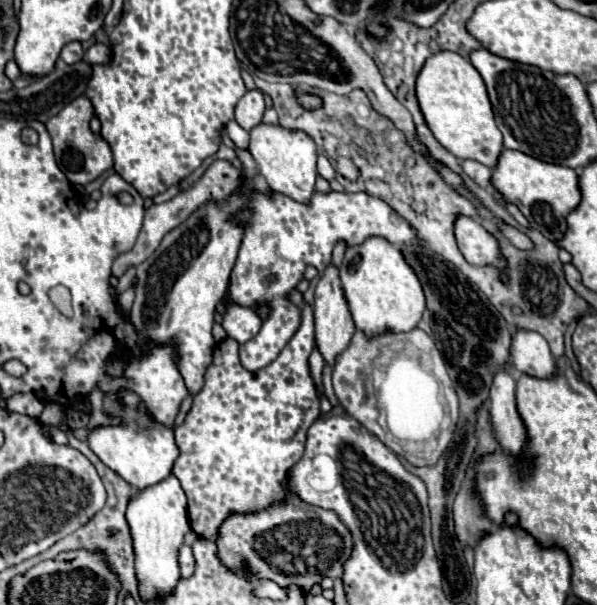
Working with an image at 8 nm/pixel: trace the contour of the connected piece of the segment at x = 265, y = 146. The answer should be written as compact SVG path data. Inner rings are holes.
M259 124L251 130L249 152L253 154L255 162L259 164L261 176L267 180L273 192L289 196L291 200L299 204L311 202L311 196L315 192L315 180L317 180L317 170L315 170L317 150L315 150L313 140L307 134L293 132L283 126Z

